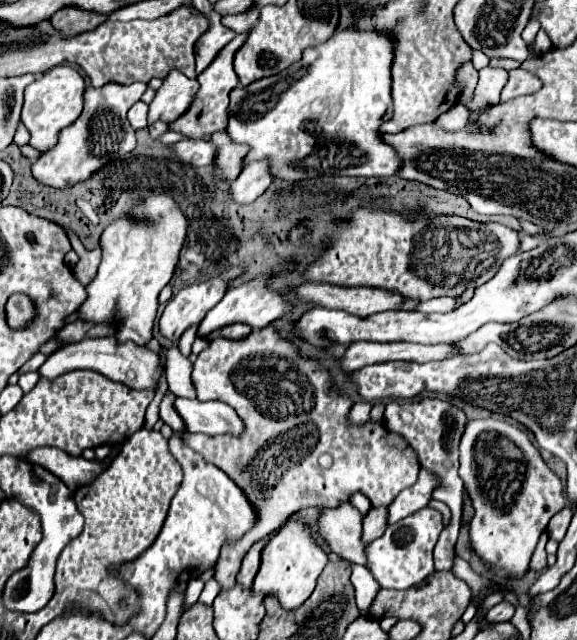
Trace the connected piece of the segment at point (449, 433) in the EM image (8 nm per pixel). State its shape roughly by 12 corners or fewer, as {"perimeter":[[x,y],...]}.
{"perimeter":[[442,399],[390,401],[384,421],[440,477],[452,509],[434,563],[448,571],[464,485],[458,445],[466,413]]}

